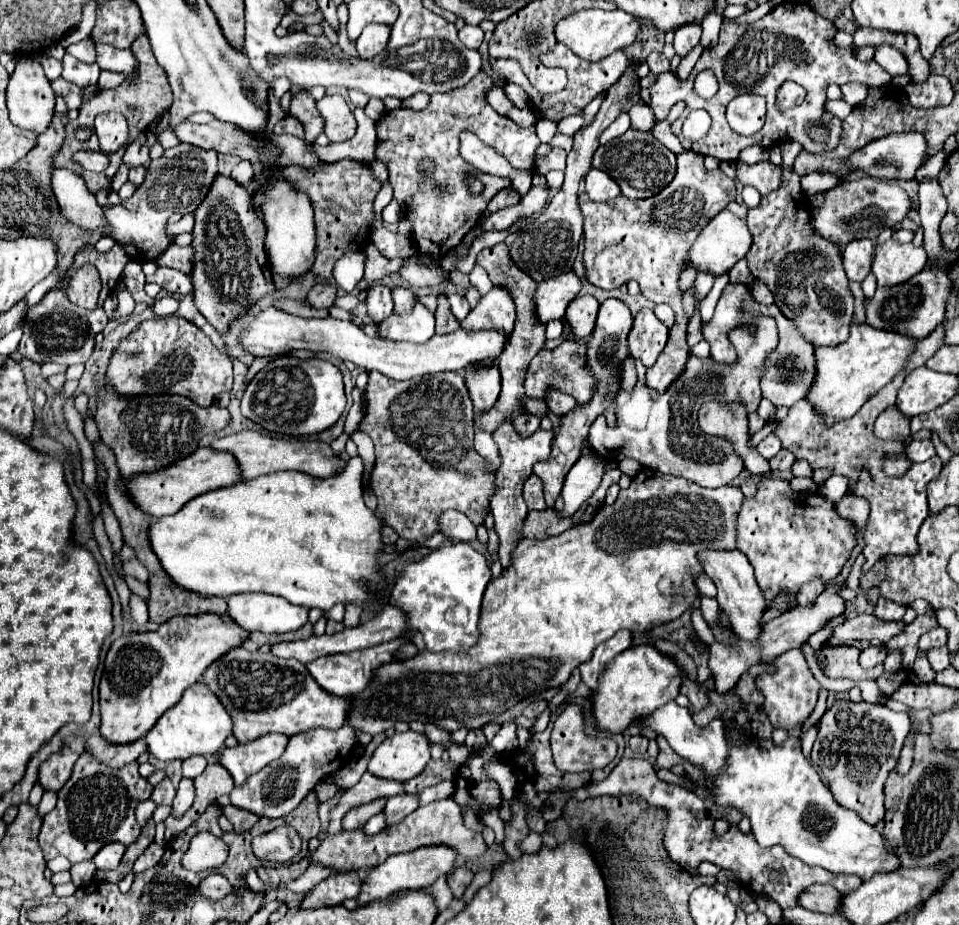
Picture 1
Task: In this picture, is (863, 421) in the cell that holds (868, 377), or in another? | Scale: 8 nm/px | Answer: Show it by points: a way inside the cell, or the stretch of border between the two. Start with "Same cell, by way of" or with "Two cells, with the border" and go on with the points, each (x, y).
Two cells, with the border (836, 423), (858, 413), (859, 409), (871, 397), (874, 397), (885, 385), (891, 384), (891, 381), (894, 381), (896, 376)

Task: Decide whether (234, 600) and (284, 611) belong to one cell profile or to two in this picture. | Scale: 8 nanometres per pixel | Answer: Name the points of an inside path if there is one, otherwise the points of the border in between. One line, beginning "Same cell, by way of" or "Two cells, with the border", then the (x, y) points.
Same cell, by way of (277, 615)

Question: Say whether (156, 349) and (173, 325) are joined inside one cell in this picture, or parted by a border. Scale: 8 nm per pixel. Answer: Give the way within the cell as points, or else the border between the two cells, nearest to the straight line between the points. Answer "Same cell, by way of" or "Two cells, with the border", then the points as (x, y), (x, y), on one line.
Same cell, by way of (159, 340)

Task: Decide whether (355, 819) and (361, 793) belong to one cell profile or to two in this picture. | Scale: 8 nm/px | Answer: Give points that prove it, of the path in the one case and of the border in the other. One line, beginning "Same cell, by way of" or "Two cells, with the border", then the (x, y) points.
Two cells, with the border (342, 830), (342, 820), (347, 811), (380, 798), (385, 798), (386, 800)

